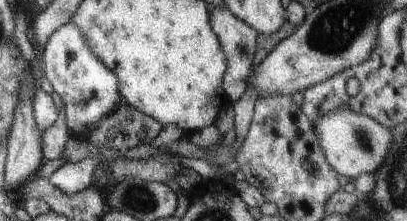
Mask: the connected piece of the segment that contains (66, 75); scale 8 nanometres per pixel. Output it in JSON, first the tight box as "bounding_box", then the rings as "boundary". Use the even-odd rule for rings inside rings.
{"bounding_box":[40,21,122,139],"boundary":[[[69,21],[50,35],[40,60],[44,62],[45,76],[53,91],[62,98],[67,125],[75,136],[87,139],[90,127],[94,127],[98,119],[112,115],[120,106],[122,94],[116,73],[88,47],[88,37],[76,27],[76,23]]]}

